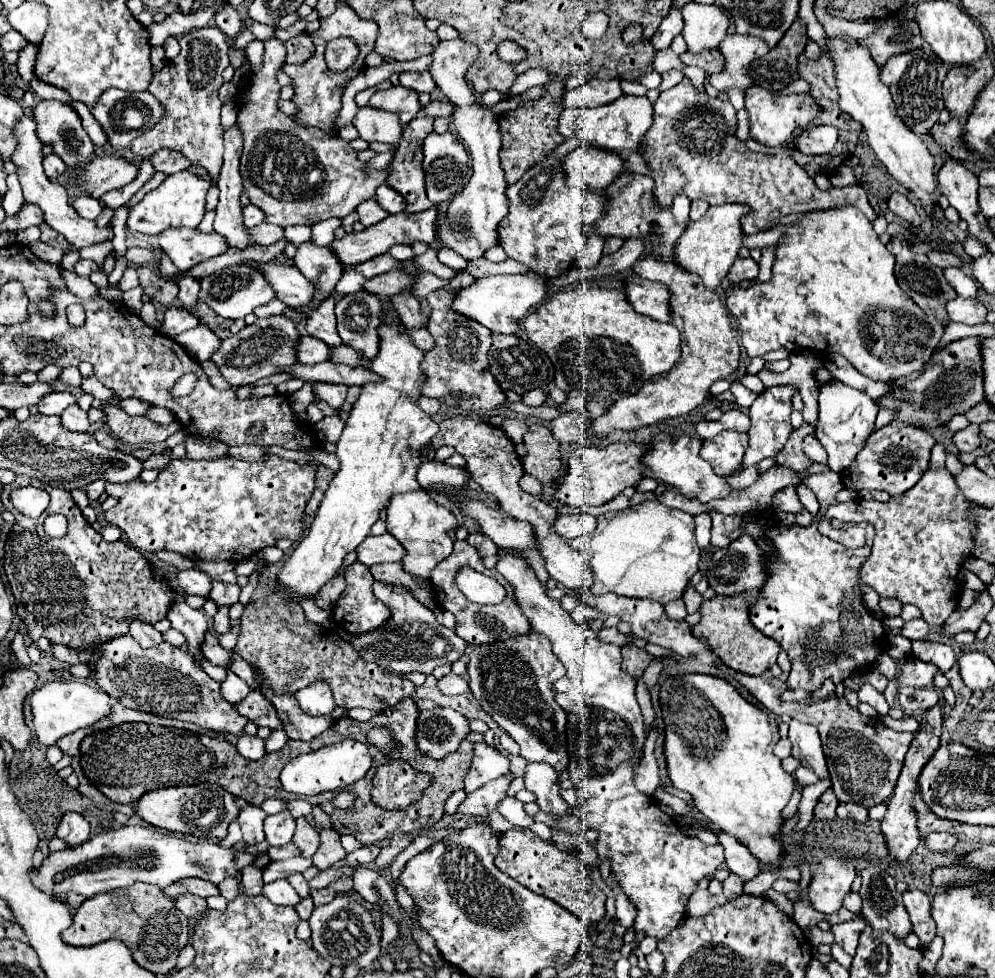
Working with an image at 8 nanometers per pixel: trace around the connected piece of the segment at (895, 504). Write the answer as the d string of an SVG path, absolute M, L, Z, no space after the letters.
M946 468L928 470L910 492L902 496L890 498L890 502L874 502L874 500L852 500L852 502L834 502L826 514L830 518L838 518L842 522L870 522L876 530L872 554L864 562L860 578L870 588L874 588L880 596L898 598L902 604L914 604L920 608L924 620L934 626L942 628L948 614L952 614L958 606L958 592L962 584L958 580L958 572L962 568L962 558L970 554L972 548L972 532L976 528L970 516L970 504L966 504L964 494L954 482L954 476Z

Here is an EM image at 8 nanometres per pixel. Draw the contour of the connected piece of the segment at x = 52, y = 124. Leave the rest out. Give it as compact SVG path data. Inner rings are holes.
M42 100L34 108L34 120L36 120L36 132L38 132L40 142L50 144L54 154L60 156L72 172L78 172L78 168L82 168L82 164L86 164L86 160L92 160L94 144L88 138L88 134L84 132L78 114L68 104L62 104L56 100Z

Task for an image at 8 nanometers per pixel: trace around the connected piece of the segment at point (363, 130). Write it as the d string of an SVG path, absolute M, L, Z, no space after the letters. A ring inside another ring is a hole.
M368 106L358 110L352 124L356 126L360 138L366 142L396 144L402 136L402 124L396 114L368 108Z

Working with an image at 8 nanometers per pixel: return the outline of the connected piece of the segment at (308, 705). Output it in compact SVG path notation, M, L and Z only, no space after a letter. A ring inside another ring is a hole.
M326 682L310 684L310 686L302 688L302 690L298 690L294 696L298 698L300 708L304 712L308 712L310 716L326 716L336 708L330 686Z

